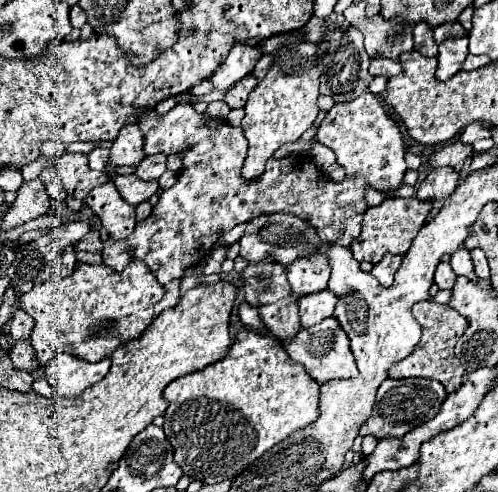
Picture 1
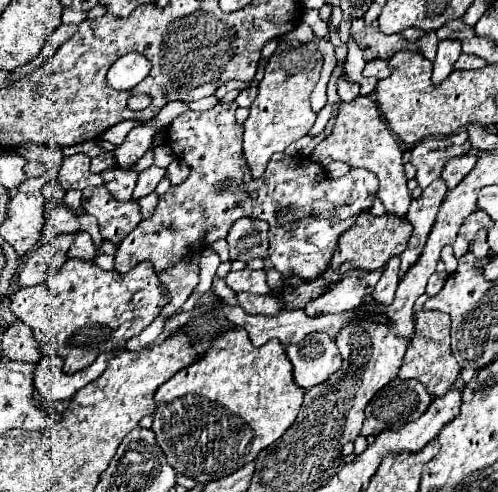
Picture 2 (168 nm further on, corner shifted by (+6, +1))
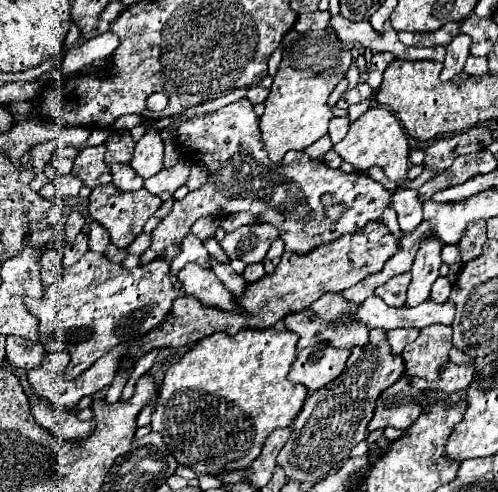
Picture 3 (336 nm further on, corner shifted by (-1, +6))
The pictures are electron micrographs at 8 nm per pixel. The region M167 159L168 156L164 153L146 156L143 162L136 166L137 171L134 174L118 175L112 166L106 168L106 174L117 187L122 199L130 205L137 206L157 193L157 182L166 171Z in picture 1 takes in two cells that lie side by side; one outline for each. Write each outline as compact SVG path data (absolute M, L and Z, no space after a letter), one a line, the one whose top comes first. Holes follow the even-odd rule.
M164 153L146 156L143 162L136 166L137 171L134 175L137 175L137 178L143 182L158 182L166 171L167 159L168 156Z
M112 166L106 168L106 174L117 187L122 199L133 206L148 201L159 188L157 182L143 182L134 174L118 175Z

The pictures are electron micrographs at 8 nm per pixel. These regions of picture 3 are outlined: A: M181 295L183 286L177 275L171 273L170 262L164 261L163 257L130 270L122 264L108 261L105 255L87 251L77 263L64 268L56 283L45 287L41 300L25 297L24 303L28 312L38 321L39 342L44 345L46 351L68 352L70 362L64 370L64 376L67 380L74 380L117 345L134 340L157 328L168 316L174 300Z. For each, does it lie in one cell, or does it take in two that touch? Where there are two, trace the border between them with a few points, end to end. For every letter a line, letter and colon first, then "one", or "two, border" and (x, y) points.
A: one

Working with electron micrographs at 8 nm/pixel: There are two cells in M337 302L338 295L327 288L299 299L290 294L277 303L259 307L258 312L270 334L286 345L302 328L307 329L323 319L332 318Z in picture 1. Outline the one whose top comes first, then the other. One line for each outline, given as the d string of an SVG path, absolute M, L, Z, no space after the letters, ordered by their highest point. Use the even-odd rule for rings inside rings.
M329 290L301 296L298 299L298 311L301 328L318 325L323 319L332 318L338 302L338 295Z
M290 294L277 303L259 307L259 316L270 334L279 338L284 345L290 343L300 331L301 324L298 311L298 298Z

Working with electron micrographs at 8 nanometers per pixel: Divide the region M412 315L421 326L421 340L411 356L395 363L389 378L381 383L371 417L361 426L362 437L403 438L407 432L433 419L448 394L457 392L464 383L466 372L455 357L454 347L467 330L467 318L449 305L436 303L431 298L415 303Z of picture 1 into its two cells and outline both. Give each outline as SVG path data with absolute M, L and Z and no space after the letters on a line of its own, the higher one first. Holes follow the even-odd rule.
M427 299L419 301L412 307L412 315L419 323L422 329L422 337L419 344L412 351L411 356L400 360L390 369L390 379L408 379L412 377L421 377L439 381L445 392L448 394L455 393L461 387L465 380L465 369L459 359L455 357L454 347L457 341L465 334L468 321L466 317L455 312L455 309L449 305L436 303Z
M412 377L408 379L387 378L381 383L376 393L376 401L370 419L360 429L360 435L373 436L377 439L384 437L403 438L405 434L415 427L434 418L443 401L448 397L443 385L439 381Z

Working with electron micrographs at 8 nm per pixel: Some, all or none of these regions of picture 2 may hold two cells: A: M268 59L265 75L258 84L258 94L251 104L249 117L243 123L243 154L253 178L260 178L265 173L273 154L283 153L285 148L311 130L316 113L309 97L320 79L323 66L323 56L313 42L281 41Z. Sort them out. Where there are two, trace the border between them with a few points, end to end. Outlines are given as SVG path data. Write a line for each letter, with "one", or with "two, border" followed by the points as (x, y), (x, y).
A: one

